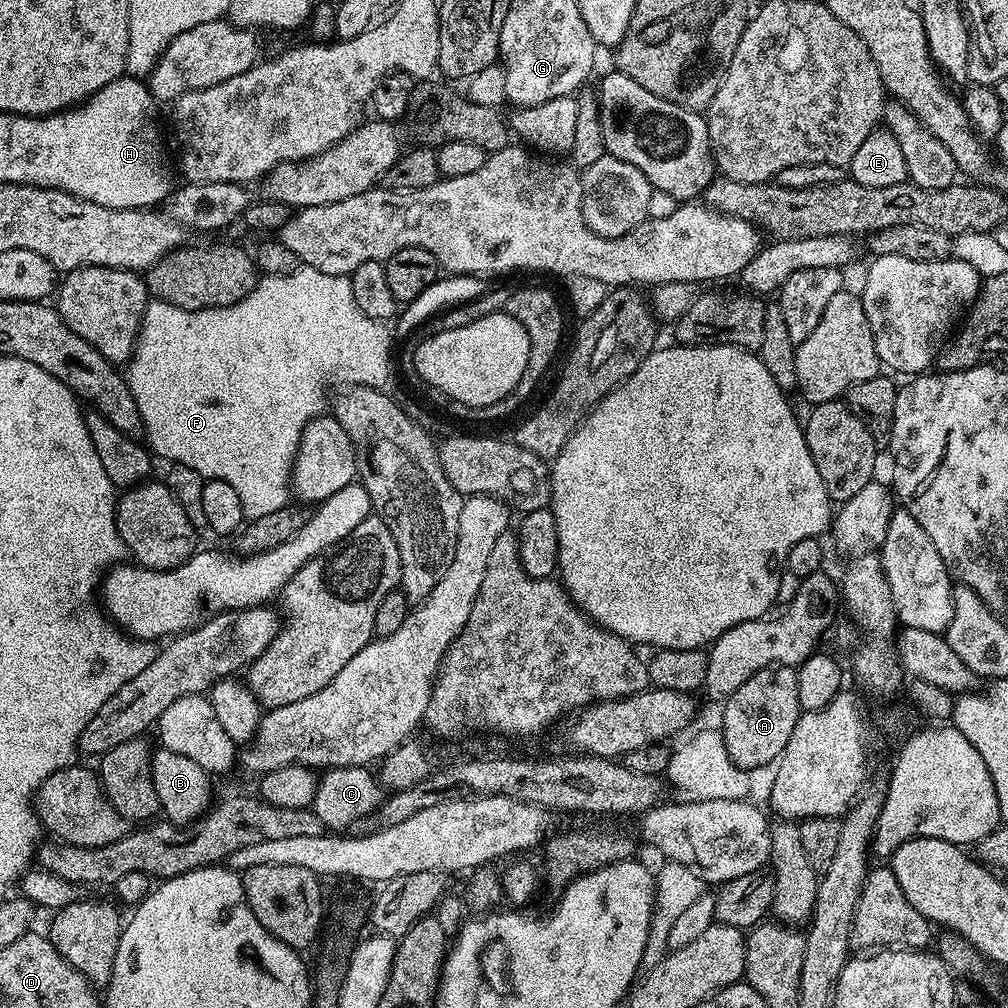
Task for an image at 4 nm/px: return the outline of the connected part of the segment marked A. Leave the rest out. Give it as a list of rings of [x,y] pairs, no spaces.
[[[773,666],[758,670],[754,678],[742,682],[742,686],[738,686],[738,690],[734,690],[734,694],[723,701],[722,708],[724,717],[718,723],[718,728],[724,733],[726,750],[737,766],[753,770],[779,761],[802,711],[798,702],[796,668]]]

